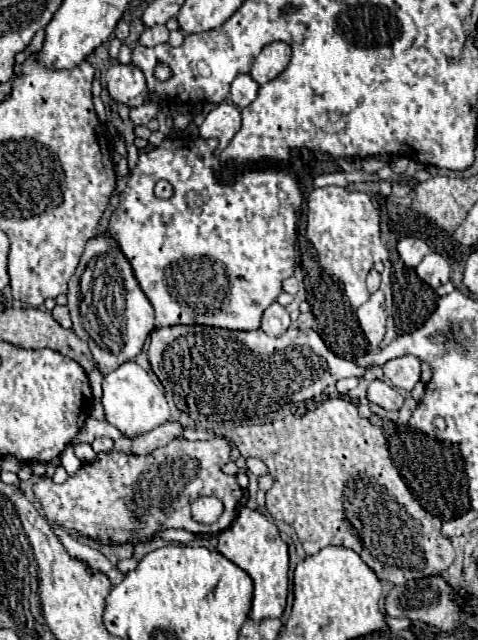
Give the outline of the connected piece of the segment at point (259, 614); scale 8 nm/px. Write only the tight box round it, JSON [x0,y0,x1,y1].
[217,507,289,621]

